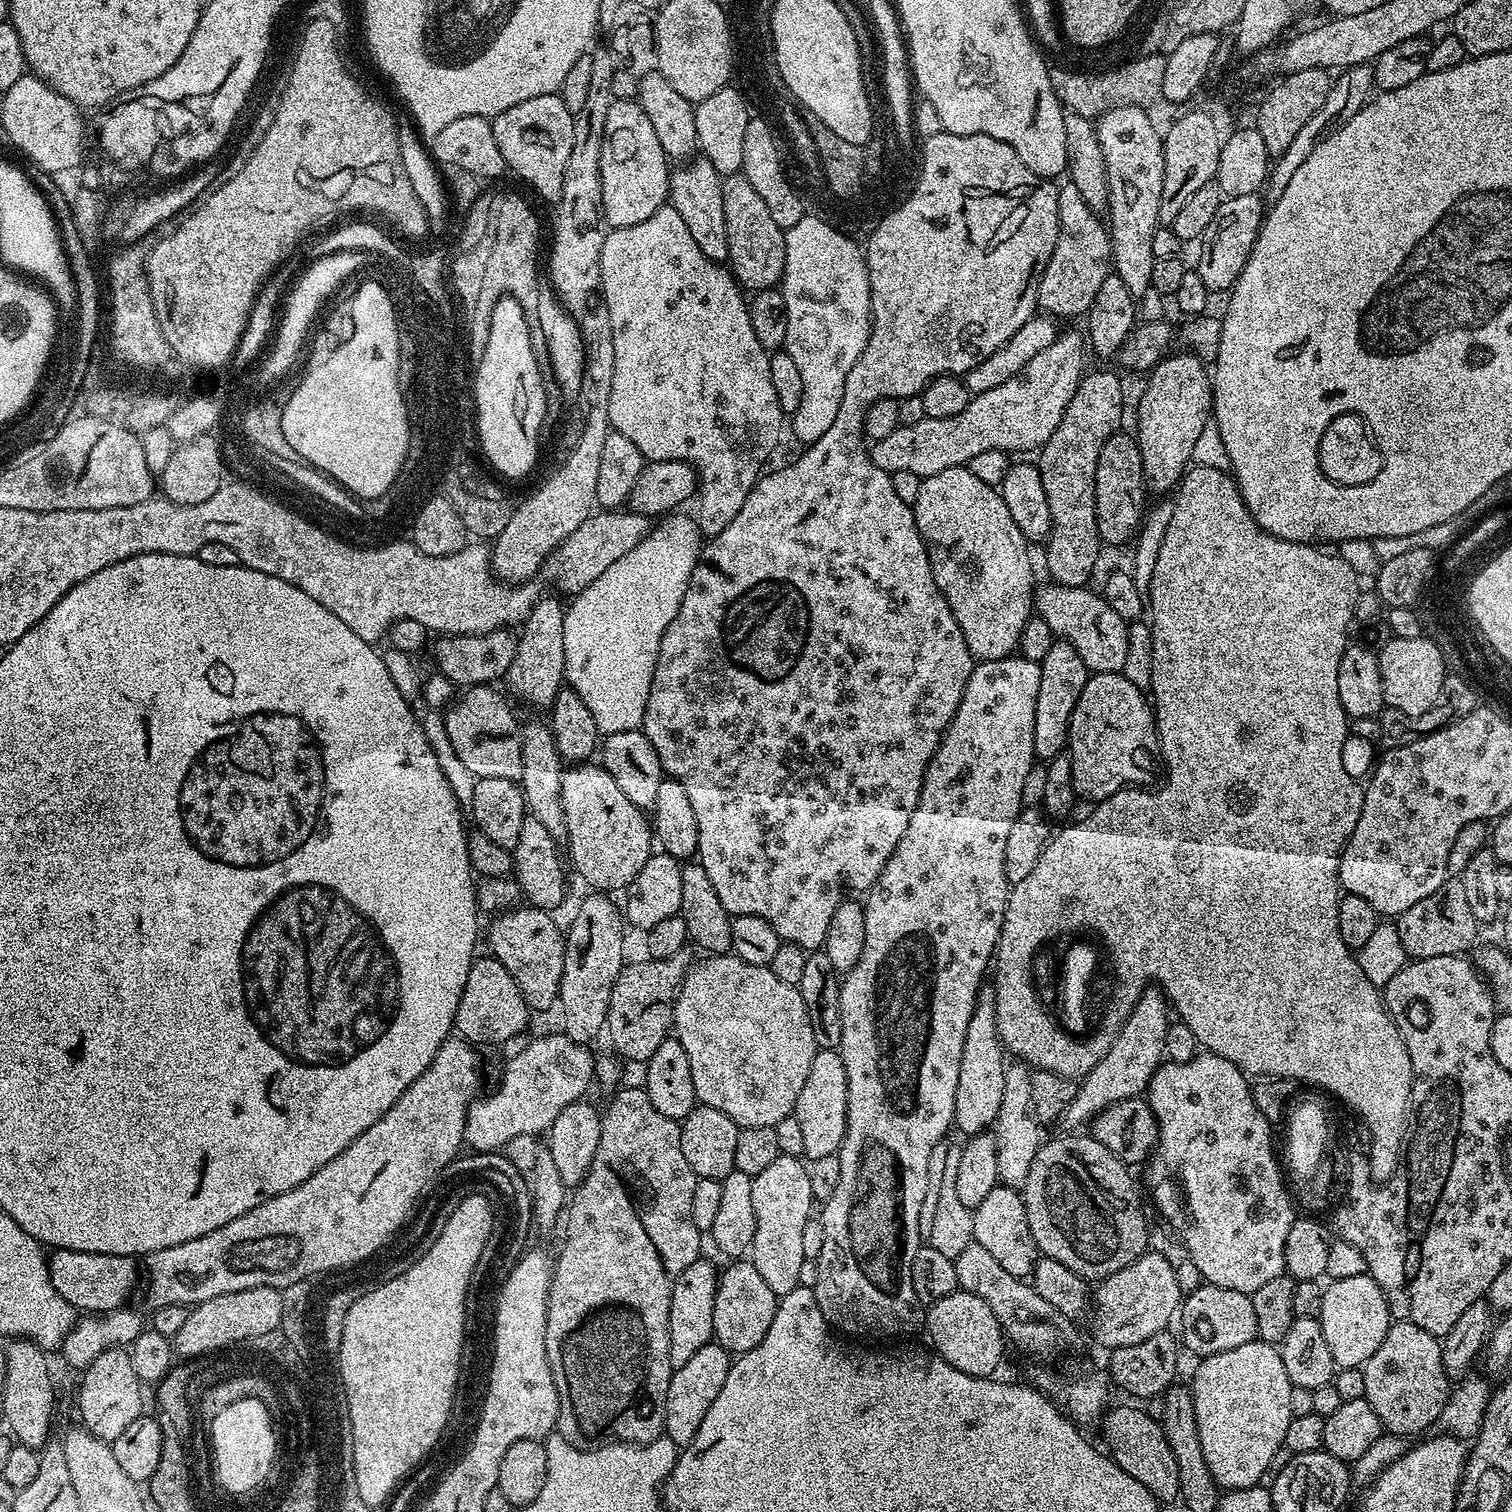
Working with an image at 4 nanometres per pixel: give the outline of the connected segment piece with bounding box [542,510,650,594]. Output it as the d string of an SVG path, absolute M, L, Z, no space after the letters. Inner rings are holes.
M596 510L591 516L574 530L574 534L567 536L552 555L544 562L542 576L548 580L556 580L555 591L560 594L575 594L586 590L594 578L606 574L618 558L630 554L638 542L647 538L650 531L650 520L647 516L640 516L631 510Z

